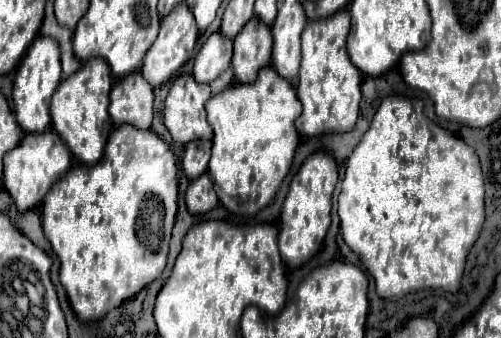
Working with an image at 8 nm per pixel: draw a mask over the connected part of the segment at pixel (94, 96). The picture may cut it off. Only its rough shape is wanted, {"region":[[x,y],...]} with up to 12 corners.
{"region":[[106,61],[60,81],[52,127],[84,165],[112,129]]}

